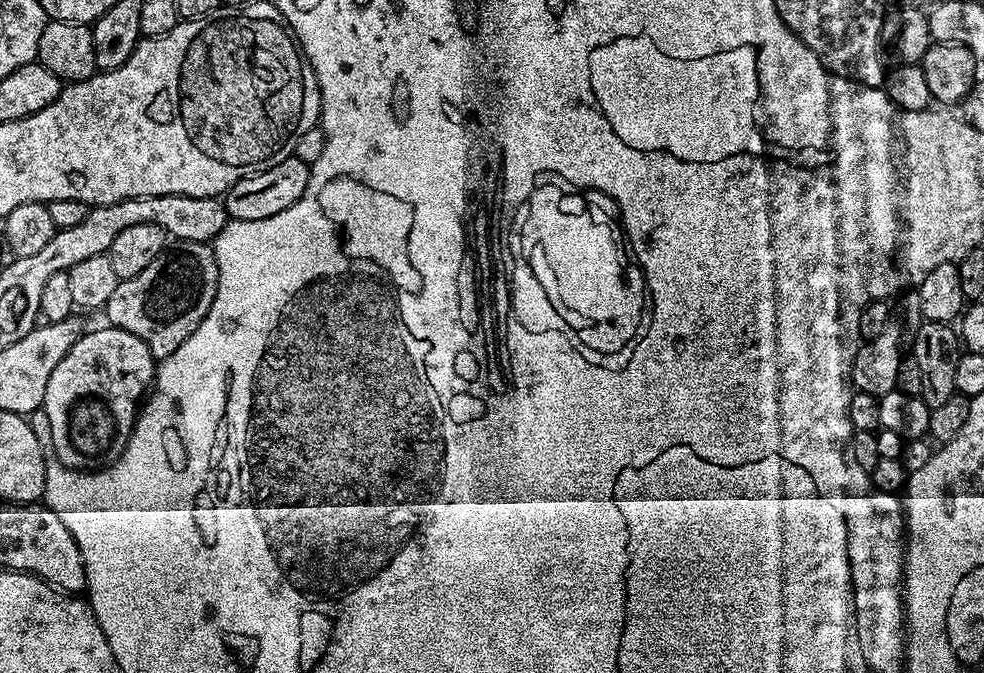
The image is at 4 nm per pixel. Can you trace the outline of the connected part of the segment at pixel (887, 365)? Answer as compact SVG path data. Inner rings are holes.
M905 291L892 304L890 322L886 322L885 328L882 329L882 334L878 334L878 338L865 340L861 343L858 354L852 363L853 389L857 392L874 394L879 397L897 391L898 366L902 366L902 358L906 358L911 353L914 338L924 321L919 291Z

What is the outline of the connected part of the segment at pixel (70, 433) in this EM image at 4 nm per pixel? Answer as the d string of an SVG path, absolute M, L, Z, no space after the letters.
M103 327L85 331L78 342L70 346L66 358L54 366L54 374L50 374L50 382L46 382L42 410L50 422L50 447L56 451L53 452L55 459L68 468L99 470L120 458L136 425L138 409L156 378L157 361L142 338L121 328Z

